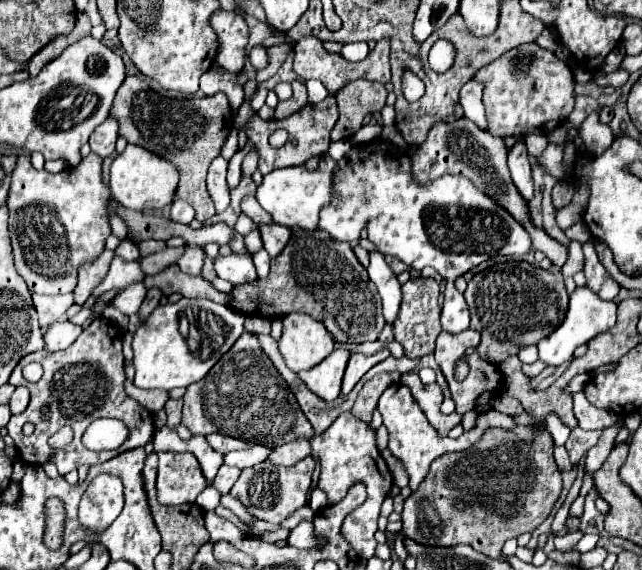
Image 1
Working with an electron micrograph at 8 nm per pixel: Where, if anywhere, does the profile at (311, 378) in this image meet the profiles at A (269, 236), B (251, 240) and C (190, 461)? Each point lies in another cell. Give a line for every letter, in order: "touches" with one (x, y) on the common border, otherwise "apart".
A: apart
B: apart
C: apart

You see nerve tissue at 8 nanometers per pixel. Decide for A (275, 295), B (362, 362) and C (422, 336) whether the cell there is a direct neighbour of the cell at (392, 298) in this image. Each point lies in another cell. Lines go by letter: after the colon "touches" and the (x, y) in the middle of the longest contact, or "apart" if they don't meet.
A: touches (377, 292)
B: apart
C: touches (399, 305)

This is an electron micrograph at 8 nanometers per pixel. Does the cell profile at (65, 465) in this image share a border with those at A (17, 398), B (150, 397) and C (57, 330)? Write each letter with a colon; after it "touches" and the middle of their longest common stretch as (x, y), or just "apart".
A: touches (28, 400)
B: touches (134, 398)
C: touches (64, 348)

